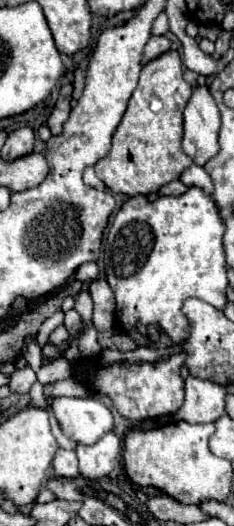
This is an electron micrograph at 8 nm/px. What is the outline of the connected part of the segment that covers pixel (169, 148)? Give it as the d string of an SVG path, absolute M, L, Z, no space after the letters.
M170 49L142 67L136 91L128 101L128 109L116 127L110 153L96 163L96 175L114 193L148 195L162 185L180 177L192 165L182 151L182 111L192 97L192 87L184 81L184 67L178 51Z

